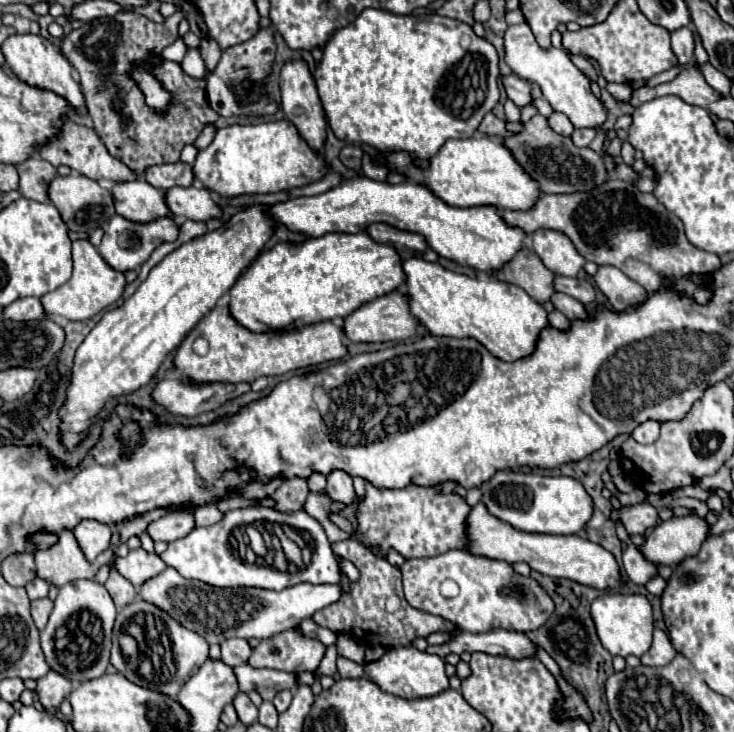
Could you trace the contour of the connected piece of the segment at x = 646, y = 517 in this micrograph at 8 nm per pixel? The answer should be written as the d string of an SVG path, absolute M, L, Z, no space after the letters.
M640 502L636 506L630 508L622 508L622 510L614 510L612 514L614 520L622 520L622 524L626 526L628 534L644 534L648 528L656 526L658 522L658 510L648 504L648 502Z

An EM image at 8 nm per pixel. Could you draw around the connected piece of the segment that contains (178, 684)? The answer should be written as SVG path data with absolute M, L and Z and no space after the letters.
M134 600L132 604L128 604L126 608L122 608L118 612L118 618L116 618L116 624L114 624L114 636L112 636L112 666L124 674L130 682L134 684L140 684L142 688L148 688L148 690L154 690L154 692L160 692L160 694L166 694L170 698L176 696L176 692L180 692L180 688L186 684L186 680L190 676L194 676L198 672L198 668L208 660L208 642L202 638L202 636L196 636L196 632L188 630L188 628L180 628L180 624L176 624L176 620L172 620L166 612L160 612L158 610L158 616L162 618L164 622L164 628L166 628L166 634L170 638L170 644L172 644L172 654L162 654L158 656L158 666L150 666L150 668L138 668L136 666L136 656L124 656L122 652L122 646L120 646L120 638L122 638L122 624L132 620L134 618L134 610L142 610L146 608L148 602L144 600Z

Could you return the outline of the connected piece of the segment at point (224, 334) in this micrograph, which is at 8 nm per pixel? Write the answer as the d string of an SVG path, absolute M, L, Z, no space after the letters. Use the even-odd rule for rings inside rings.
M220 304L210 310L196 326L188 332L174 356L174 372L178 372L186 382L192 384L212 384L212 382L254 382L260 376L282 376L296 368L306 368L330 360L340 360L346 356L348 350L344 346L344 330L334 322L318 322L310 326L302 326L300 330L280 330L280 332L266 332L254 334L248 332L244 326L232 320L226 306ZM196 338L204 338L210 348L208 354L200 356L192 350Z

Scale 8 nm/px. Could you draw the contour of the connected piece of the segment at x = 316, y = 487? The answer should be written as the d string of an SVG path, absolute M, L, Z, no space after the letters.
M312 472L306 482L308 482L308 488L310 488L312 492L326 492L326 476L324 476L324 474Z

